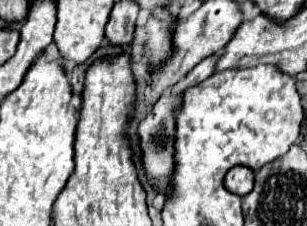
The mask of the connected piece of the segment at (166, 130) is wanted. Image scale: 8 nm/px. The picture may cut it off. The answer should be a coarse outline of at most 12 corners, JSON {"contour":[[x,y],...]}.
{"contour":[[219,56],[201,60],[165,90],[139,122],[147,182],[173,194],[175,120],[183,92],[213,74]]}

